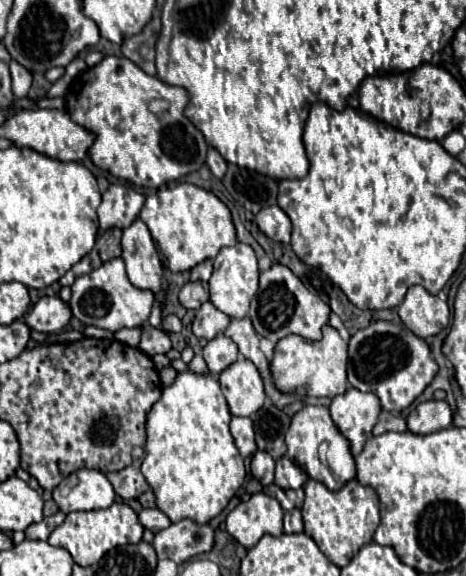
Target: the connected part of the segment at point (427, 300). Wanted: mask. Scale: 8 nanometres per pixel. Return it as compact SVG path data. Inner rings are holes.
M415 285L407 291L405 301L399 305L399 317L407 329L425 339L437 335L449 325L449 305L421 285Z

